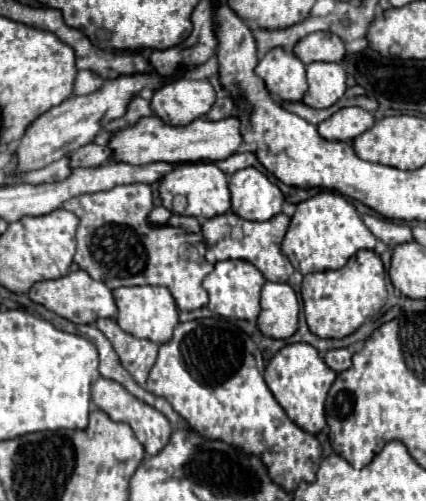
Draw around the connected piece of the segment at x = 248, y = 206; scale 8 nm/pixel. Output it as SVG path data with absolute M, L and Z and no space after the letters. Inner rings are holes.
M257 168L239 170L229 178L231 210L245 220L269 220L281 212L283 192Z

